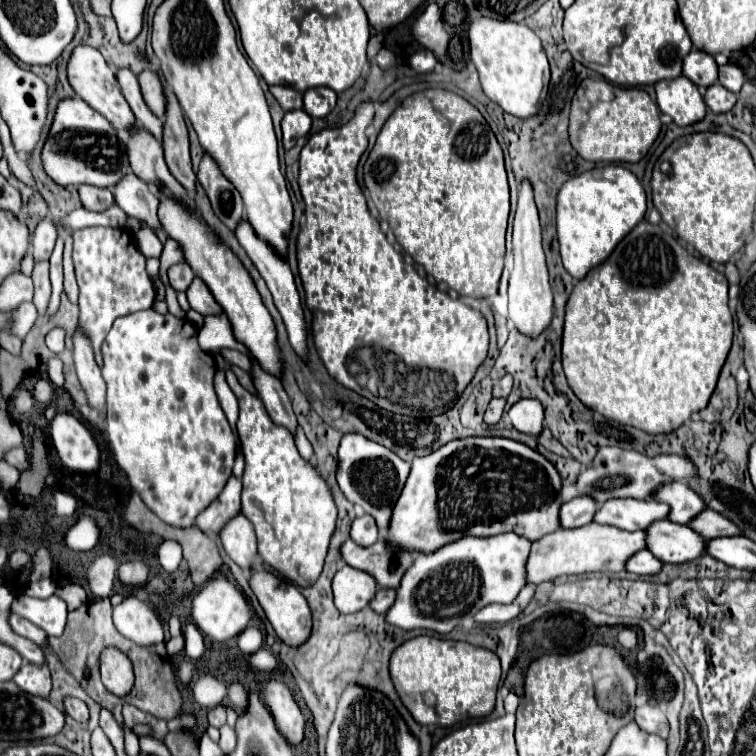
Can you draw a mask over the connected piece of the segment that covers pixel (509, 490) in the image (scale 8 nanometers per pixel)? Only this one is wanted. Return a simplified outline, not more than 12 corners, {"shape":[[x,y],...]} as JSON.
{"shape":[[518,440],[412,462],[388,542],[560,528],[556,466]]}

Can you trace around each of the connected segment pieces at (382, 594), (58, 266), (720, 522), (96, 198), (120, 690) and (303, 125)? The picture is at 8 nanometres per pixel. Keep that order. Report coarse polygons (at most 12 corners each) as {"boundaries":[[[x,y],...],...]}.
{"boundaries":[[[380,588],[370,602],[376,612],[388,612],[396,600],[396,590]],[[64,236],[56,240],[50,258],[52,298],[48,314],[54,314],[64,288]],[[712,510],[688,526],[708,540],[742,536],[740,528]],[[80,186],[86,210],[104,212],[114,200],[108,188]],[[118,648],[100,654],[102,684],[126,696],[134,684],[132,662]],[[304,110],[286,112],[282,120],[284,150],[310,132]]]}

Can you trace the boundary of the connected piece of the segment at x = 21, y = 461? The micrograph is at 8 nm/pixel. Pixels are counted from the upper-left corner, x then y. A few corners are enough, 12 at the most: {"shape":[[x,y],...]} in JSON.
{"shape":[[24,446],[12,448],[6,462],[18,470],[28,468],[28,452]]}

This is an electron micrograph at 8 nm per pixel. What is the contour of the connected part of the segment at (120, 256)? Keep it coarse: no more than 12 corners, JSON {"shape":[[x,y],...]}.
{"shape":[[126,228],[74,234],[80,328],[100,348],[118,316],[152,308]]}

